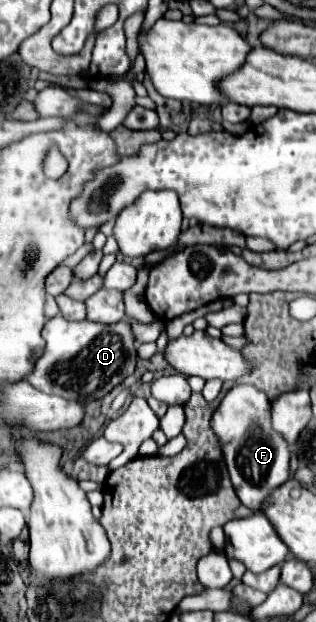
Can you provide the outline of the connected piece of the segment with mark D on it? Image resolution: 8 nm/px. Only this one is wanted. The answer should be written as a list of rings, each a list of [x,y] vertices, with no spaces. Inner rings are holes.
[[[54,316],[44,324],[42,338],[46,340],[46,348],[36,360],[34,370],[26,376],[26,380],[40,392],[56,394],[84,406],[90,400],[100,400],[110,394],[136,370],[138,340],[126,318],[116,324],[98,324],[90,320],[70,322],[62,316]],[[80,352],[82,356],[78,356]]]

